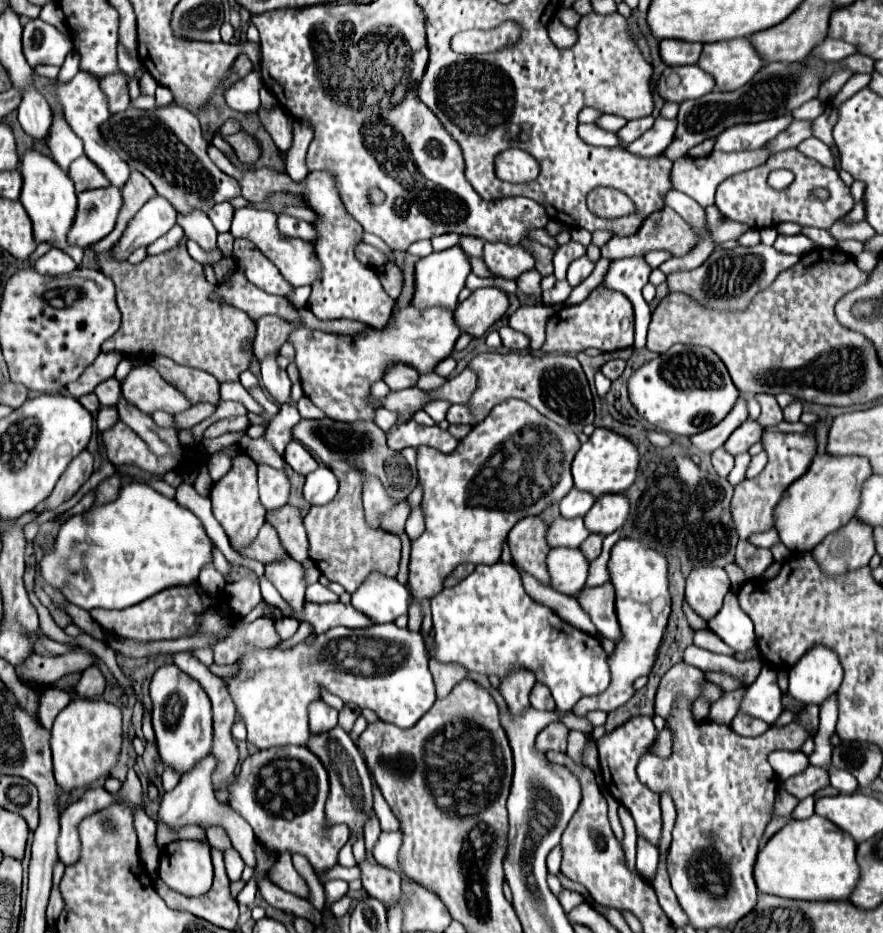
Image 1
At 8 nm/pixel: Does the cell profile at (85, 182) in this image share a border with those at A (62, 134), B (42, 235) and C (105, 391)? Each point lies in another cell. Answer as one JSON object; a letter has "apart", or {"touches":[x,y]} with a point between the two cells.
{"A":{"touches":[72,162]},"B":{"touches":[73,183]},"C":"apart"}

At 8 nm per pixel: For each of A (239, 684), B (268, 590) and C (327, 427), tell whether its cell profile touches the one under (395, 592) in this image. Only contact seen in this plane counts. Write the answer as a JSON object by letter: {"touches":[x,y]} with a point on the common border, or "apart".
{"A":{"touches":[383,623]},"B":"apart","C":{"touches":[369,575]}}

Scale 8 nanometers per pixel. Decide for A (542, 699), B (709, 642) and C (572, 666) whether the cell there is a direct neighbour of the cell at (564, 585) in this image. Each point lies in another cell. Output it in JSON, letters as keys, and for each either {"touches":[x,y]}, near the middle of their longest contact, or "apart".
{"A":"apart","B":"apart","C":"apart"}

